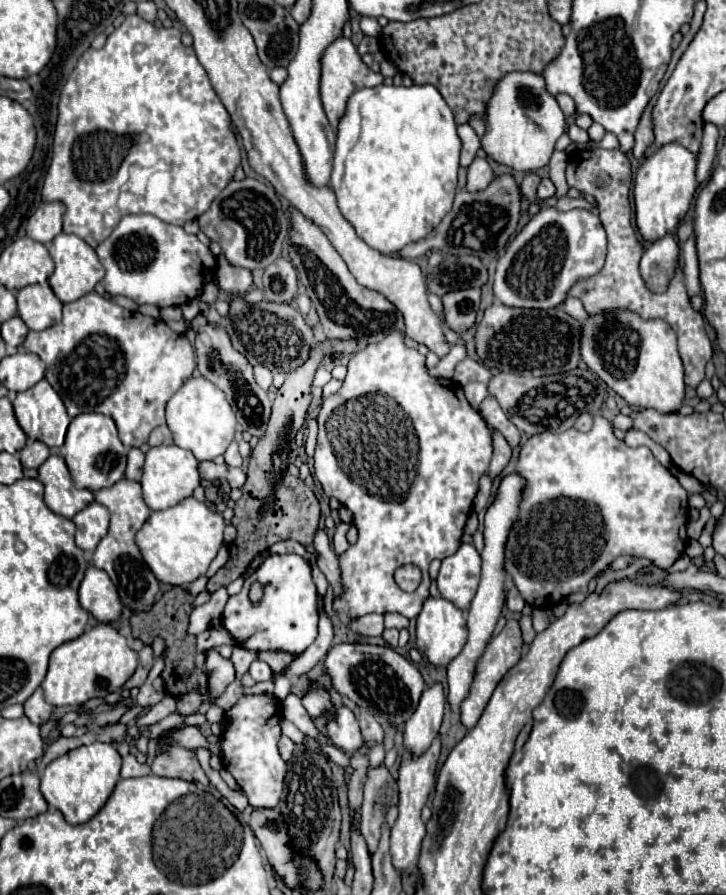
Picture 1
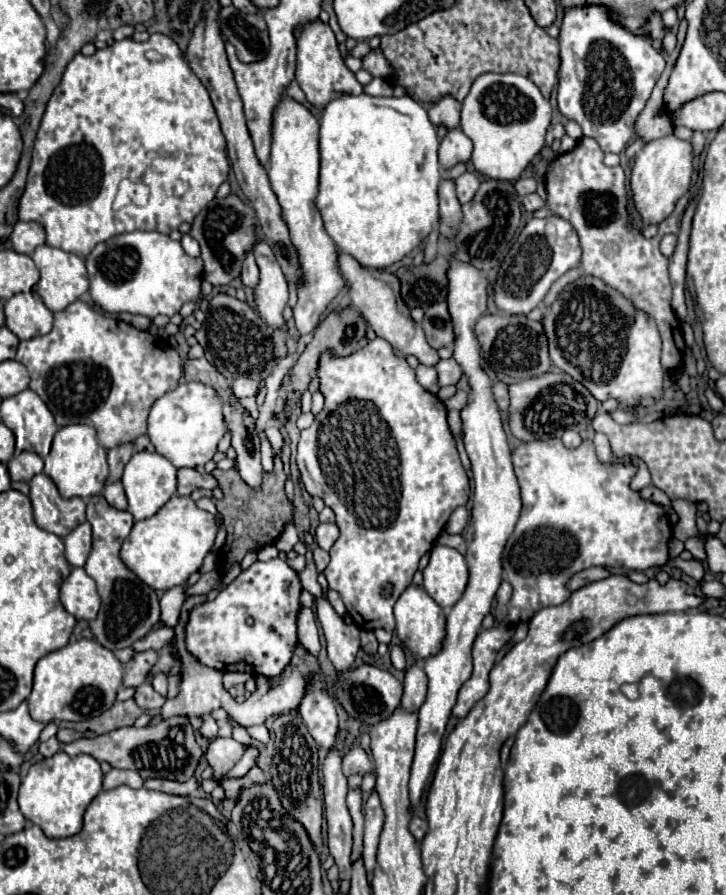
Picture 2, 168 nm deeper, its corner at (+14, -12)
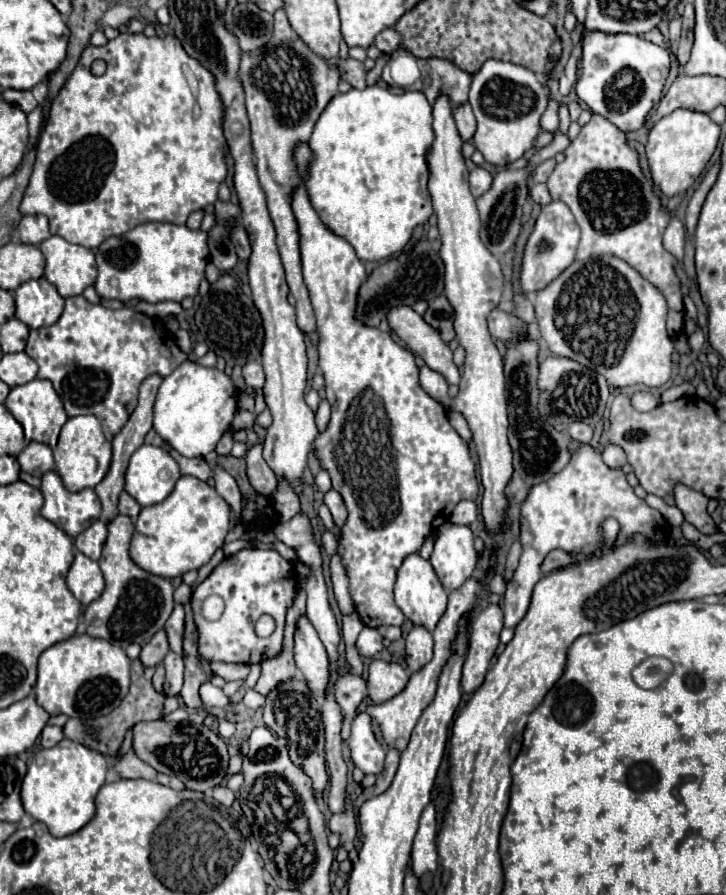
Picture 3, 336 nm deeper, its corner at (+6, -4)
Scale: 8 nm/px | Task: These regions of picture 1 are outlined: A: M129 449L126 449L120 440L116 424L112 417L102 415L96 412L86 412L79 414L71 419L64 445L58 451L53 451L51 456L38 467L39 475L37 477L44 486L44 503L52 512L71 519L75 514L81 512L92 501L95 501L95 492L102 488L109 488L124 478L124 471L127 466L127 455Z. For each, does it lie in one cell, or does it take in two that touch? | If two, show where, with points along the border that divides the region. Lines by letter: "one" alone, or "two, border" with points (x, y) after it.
A: two, border (57, 451), (64, 460), (73, 483), (94, 493)

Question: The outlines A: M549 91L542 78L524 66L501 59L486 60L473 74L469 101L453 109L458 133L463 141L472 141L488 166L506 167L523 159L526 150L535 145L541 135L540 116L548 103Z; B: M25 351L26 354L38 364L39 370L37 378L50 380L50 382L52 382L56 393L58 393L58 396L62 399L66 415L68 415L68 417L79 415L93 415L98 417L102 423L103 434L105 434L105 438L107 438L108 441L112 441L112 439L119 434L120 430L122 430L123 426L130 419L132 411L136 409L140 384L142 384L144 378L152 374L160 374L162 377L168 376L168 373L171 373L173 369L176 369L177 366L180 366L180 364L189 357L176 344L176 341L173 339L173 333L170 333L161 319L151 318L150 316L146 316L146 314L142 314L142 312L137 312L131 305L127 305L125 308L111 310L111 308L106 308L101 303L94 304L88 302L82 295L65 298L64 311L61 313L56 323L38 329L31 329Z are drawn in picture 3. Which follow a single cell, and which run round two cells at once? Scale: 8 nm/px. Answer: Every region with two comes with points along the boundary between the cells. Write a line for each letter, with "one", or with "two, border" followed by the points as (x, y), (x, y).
A: two, border (469, 101), (476, 123), (472, 140)
B: one

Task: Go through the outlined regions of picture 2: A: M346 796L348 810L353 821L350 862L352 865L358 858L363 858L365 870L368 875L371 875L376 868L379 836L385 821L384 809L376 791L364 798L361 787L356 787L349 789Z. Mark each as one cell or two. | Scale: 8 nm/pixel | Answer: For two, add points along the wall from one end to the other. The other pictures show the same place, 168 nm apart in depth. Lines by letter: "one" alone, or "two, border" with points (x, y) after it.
A: two, border (364, 798), (362, 804), (362, 814), (364, 817), (363, 847), (361, 850), (363, 857)

